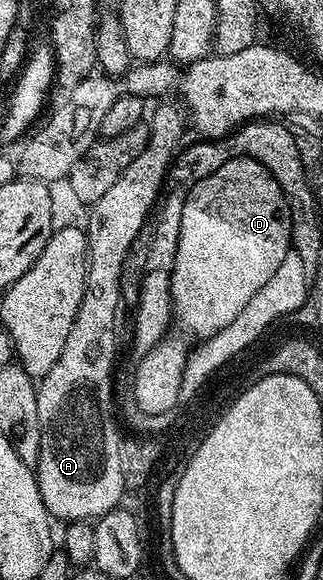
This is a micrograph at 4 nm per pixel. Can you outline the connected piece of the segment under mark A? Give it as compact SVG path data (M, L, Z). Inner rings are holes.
M169 103L158 104L161 106L154 113L152 110L148 118L149 143L143 152L137 156L135 163L131 163L131 167L127 167L127 171L123 171L119 179L115 179L115 183L98 201L92 202L88 210L89 266L85 269L83 299L79 303L75 323L71 323L71 335L67 335L67 344L63 346L55 367L51 367L51 371L47 371L47 375L40 378L37 385L41 428L39 459L35 466L37 486L50 518L58 522L61 520L61 523L92 522L118 508L122 504L121 493L126 490L117 462L117 432L122 427L118 425L119 413L114 406L113 394L113 360L117 357L117 308L121 305L121 272L125 269L125 260L128 259L137 236L142 236L145 223L162 196L161 184L167 181L169 166L173 164L174 156L182 144L181 136L187 130L187 117L182 106L165 104Z

